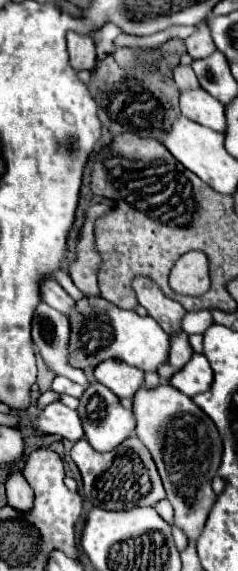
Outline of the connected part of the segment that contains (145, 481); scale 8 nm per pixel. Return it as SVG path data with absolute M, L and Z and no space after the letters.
M131 434L121 446L117 446L117 450L109 450L109 454L97 454L97 450L93 450L89 442L81 438L73 446L71 458L81 470L85 496L97 508L127 510L133 506L153 506L165 498L165 490L163 490L159 472L155 468L155 462L147 446L135 434Z

